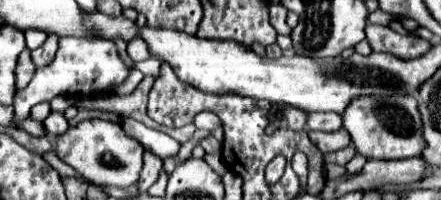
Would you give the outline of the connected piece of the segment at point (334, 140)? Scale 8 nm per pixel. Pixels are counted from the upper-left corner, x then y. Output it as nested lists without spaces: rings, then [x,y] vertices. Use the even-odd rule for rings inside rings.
[[[346,129],[342,131],[332,131],[332,133],[320,133],[320,131],[308,131],[312,143],[322,151],[322,153],[334,153],[342,147],[350,145],[350,135]]]

